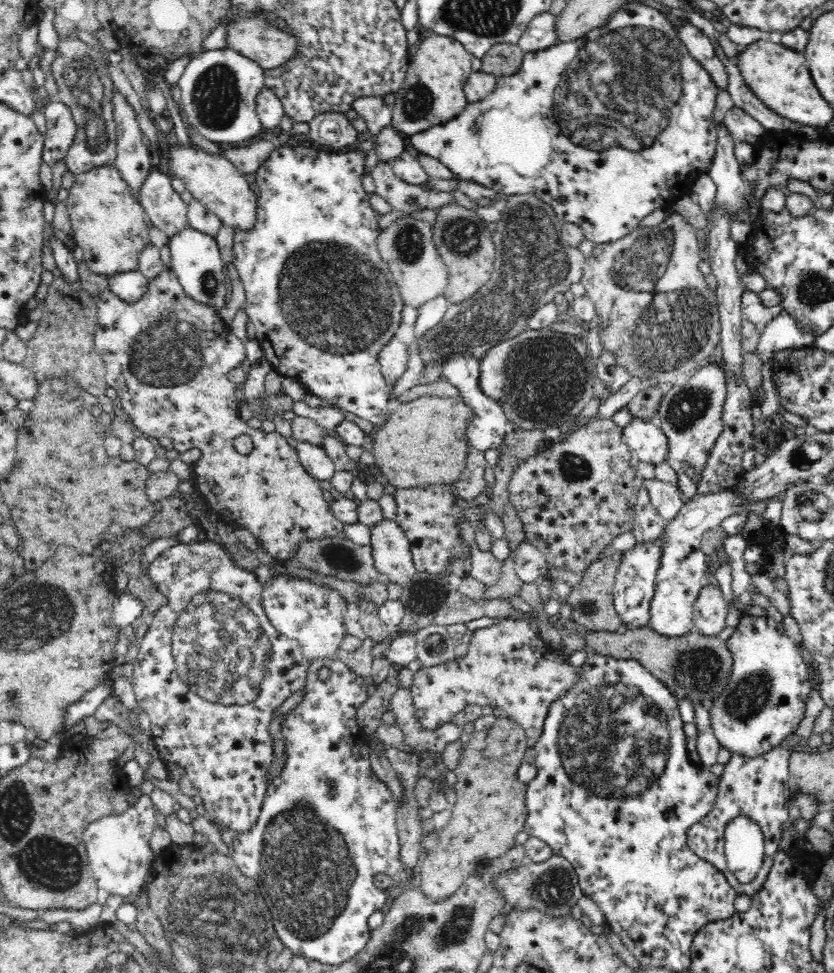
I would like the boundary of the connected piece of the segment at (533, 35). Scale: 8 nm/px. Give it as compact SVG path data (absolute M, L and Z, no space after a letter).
M542 13L535 16L524 29L517 45L525 52L544 50L556 44L556 16L550 13Z

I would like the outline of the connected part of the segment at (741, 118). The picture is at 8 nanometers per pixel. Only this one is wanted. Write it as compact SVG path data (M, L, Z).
M736 106L726 112L723 122L736 143L746 142L756 146L766 130L761 122Z

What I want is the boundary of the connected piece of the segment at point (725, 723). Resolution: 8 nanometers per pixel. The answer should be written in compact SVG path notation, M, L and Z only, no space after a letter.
M743 614L725 643L732 655L732 668L722 692L709 701L710 726L731 754L761 756L796 732L812 690L808 665L784 625L769 616Z

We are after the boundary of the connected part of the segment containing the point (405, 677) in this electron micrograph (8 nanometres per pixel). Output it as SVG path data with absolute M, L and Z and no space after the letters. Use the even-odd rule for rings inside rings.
M506 616L471 633L464 656L432 667L422 665L416 672L402 668L397 678L399 686L411 690L414 718L424 729L440 730L466 706L500 706L504 716L522 727L529 747L533 747L542 735L550 704L574 686L578 670L560 660L554 648L542 640L538 630L530 628L525 618Z

